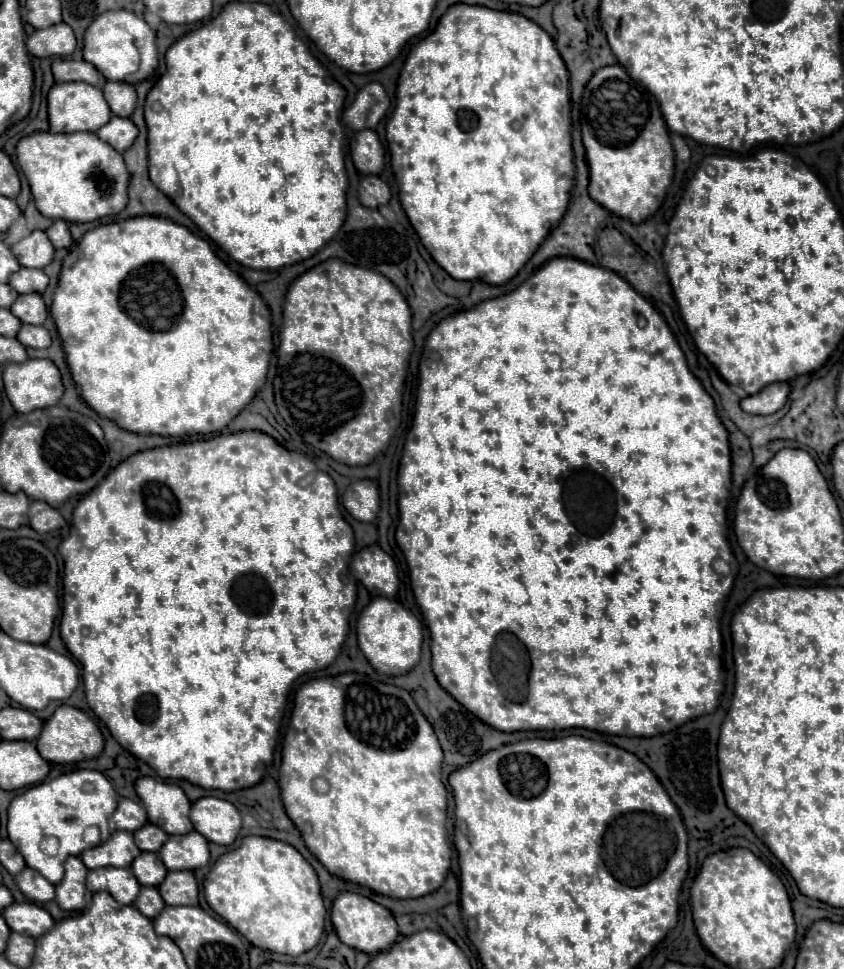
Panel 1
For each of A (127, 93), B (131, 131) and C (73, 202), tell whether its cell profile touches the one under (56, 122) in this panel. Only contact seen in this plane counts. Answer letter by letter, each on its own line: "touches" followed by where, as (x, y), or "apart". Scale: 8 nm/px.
A: touches (106, 101)
B: touches (104, 124)
C: touches (71, 132)

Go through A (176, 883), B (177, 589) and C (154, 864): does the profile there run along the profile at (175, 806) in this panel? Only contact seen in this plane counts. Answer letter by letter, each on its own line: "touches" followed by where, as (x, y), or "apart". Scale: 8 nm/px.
A: apart
B: touches (164, 779)
C: apart

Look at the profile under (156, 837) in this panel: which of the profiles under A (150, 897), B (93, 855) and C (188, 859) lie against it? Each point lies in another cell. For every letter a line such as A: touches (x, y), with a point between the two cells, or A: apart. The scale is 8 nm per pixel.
A: apart
B: touches (135, 842)
C: touches (163, 843)

